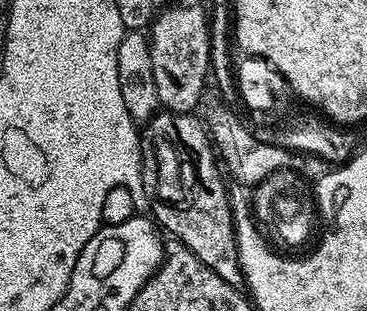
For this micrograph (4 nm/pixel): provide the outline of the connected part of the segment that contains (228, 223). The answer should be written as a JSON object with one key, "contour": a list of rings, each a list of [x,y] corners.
{"contour":[[[158,111],[150,121],[144,122],[139,136],[143,175],[140,188],[153,208],[152,220],[166,234],[169,232],[174,242],[186,245],[195,259],[215,271],[219,279],[234,287],[240,286],[243,278],[237,258],[233,201],[225,190],[226,178],[219,168],[214,146],[202,118],[193,113]]]}

